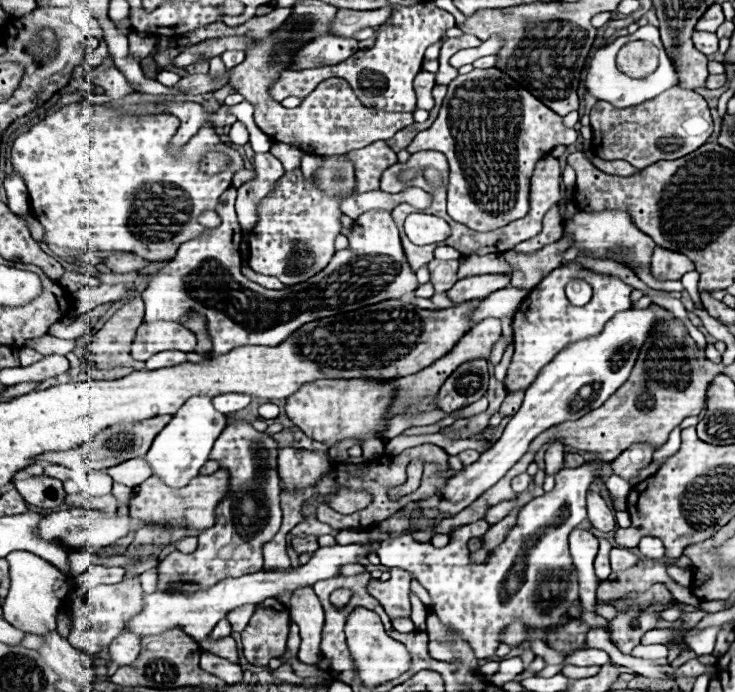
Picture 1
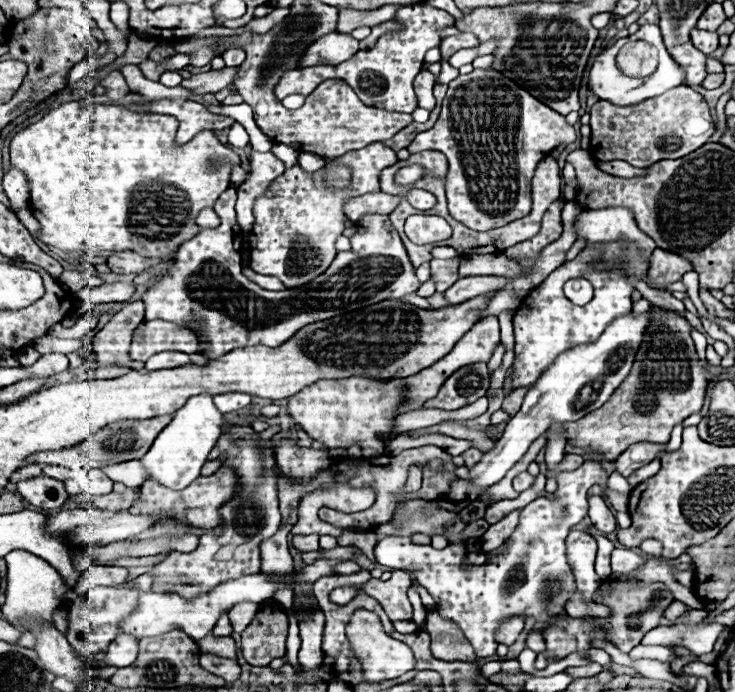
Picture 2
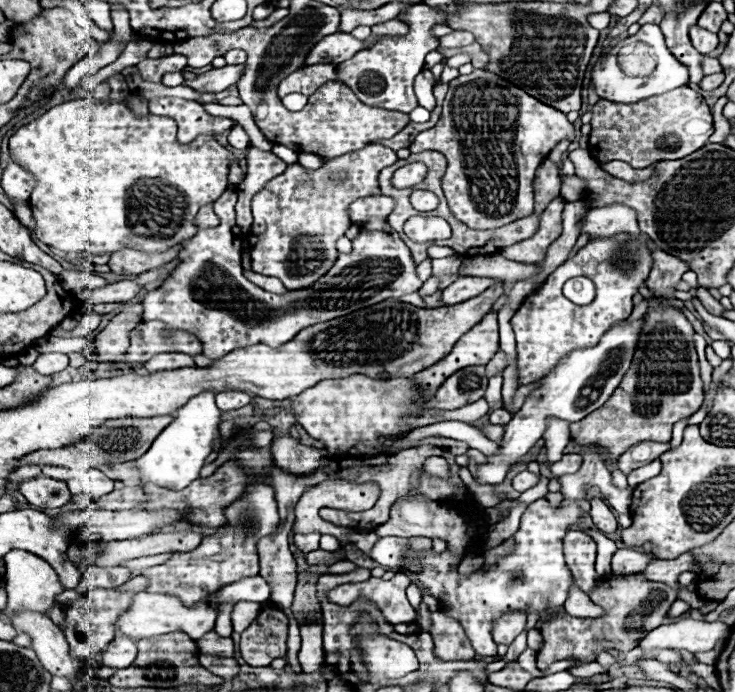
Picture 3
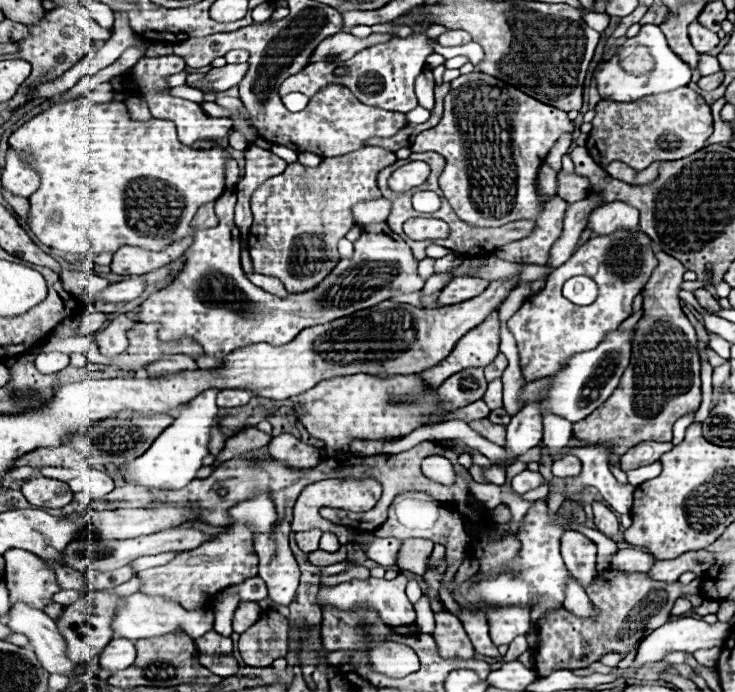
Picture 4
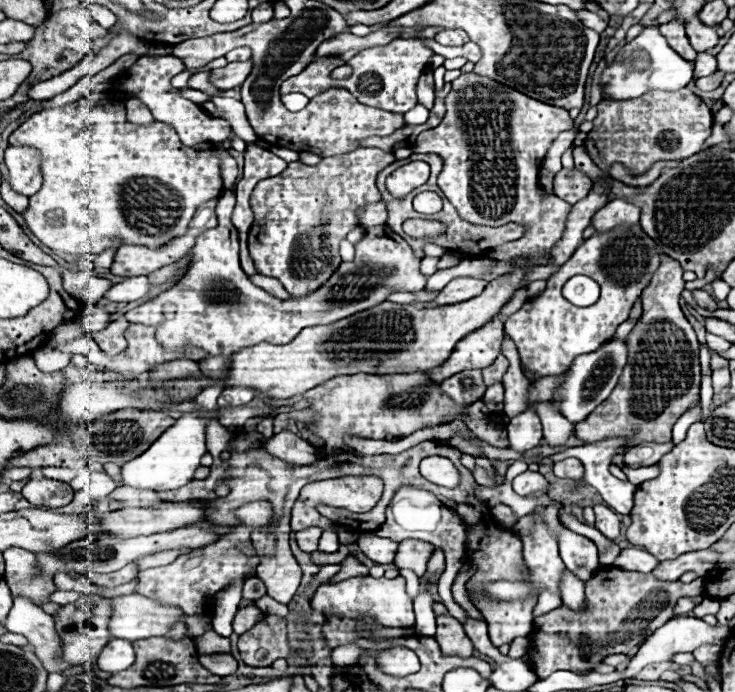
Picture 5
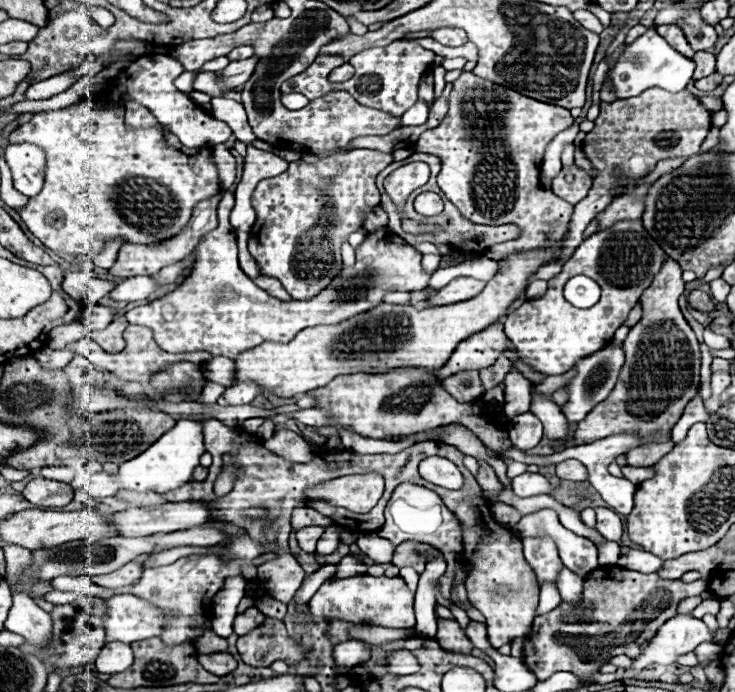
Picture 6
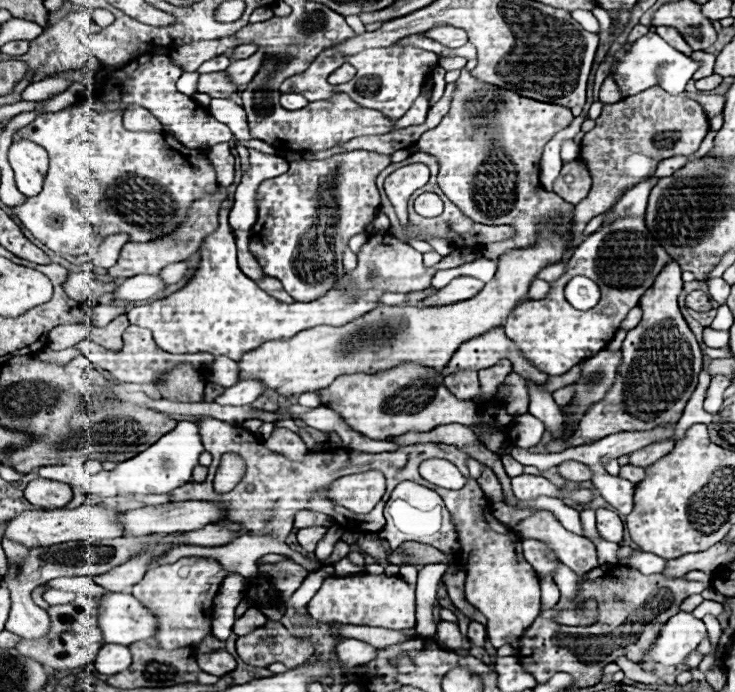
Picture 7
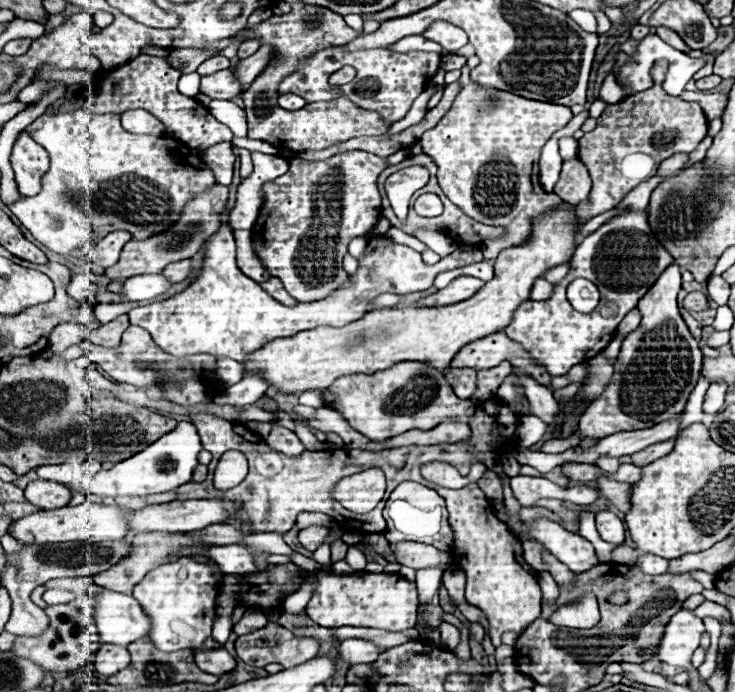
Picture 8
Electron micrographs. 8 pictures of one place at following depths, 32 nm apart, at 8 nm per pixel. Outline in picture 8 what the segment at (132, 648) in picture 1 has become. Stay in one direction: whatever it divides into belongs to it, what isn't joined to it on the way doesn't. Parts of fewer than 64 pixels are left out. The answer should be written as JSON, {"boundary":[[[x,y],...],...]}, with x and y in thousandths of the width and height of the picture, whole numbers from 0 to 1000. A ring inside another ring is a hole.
{"boundary":[[[139,934],[128,960],[133,974],[152,977],[177,960],[177,942],[169,934]]]}

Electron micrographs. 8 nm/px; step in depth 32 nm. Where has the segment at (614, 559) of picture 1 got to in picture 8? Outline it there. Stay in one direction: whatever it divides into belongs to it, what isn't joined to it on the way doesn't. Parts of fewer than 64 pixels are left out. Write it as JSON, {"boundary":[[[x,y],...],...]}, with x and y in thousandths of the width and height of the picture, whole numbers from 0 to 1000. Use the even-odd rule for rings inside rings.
{"boundary":[[[876,801],[876,803],[871,803],[871,806],[863,812],[863,818],[868,818],[876,829],[893,832],[893,829],[906,829],[906,824],[909,824],[909,809],[906,809],[906,806],[895,806],[895,803],[890,803],[890,801]]]}

